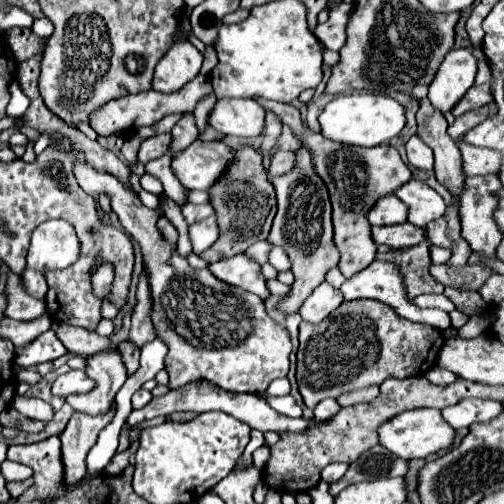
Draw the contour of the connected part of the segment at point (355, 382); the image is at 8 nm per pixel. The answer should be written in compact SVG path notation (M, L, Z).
M349 300L319 324L303 320L299 342L297 384L303 402L309 408L315 408L325 398L337 398L345 392L373 384L379 386L387 378L425 374L437 364L445 340L437 328L395 316L395 312L379 300Z

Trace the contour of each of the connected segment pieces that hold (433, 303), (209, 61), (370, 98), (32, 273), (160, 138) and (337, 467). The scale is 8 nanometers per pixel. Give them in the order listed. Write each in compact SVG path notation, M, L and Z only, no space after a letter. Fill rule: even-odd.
M423 294L423 296L417 296L415 304L419 308L439 308L439 310L445 310L445 312L451 312L455 308L455 304L447 296L443 296L443 294Z
M206 46L206 50L203 56L204 60L199 74L208 76L210 75L211 70L217 65L218 58L215 49L211 46Z
M341 94L333 98L319 116L321 134L339 144L379 146L389 142L405 126L403 106L383 94Z
M47 220L47 222L43 222L33 232L31 248L29 248L29 254L27 254L27 270L21 274L25 284L27 284L27 292L35 298L45 298L47 282L45 282L43 272L45 270L67 268L71 262L77 260L77 256L79 256L79 240L77 240L75 230L71 228L71 224L67 224L65 220Z
M157 134L157 136L151 136L151 138L147 138L143 144L141 144L141 148L139 148L139 154L137 154L137 158L139 158L139 162L149 162L149 160L155 160L155 158L161 158L167 150L169 150L169 146L171 146L171 134Z
M329 464L327 468L323 468L323 476L321 480L325 482L337 482L345 472L347 472L347 464Z

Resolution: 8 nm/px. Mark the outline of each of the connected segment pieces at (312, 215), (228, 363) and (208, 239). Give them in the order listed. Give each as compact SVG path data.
M309 148L295 150L295 166L281 176L271 176L271 184L277 192L277 214L273 228L269 232L269 242L281 246L293 264L293 290L279 304L281 312L295 312L301 308L307 296L325 280L331 266L339 262L339 250L333 242L333 222L331 222L331 200L325 182L313 168L313 152Z
M77 162L75 178L91 196L99 192L109 194L111 208L119 216L125 232L141 244L143 270L153 300L151 322L157 338L169 348L165 356L169 388L179 388L193 380L207 380L229 392L259 394L265 392L275 378L287 376L291 354L289 330L267 314L259 296L225 284L209 270L191 268L187 260L177 254L177 244L171 244L157 228L157 212L145 208L139 196L111 174L97 172L89 164Z
M215 214L211 218L207 218L207 220L201 220L201 222L193 224L193 226L189 226L189 238L191 238L195 254L201 254L203 250L207 250L219 238Z

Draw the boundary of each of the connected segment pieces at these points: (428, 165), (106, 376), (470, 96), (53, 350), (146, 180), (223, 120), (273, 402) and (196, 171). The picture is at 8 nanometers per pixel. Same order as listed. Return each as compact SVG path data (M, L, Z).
M413 136L407 142L407 158L409 158L409 164L415 168L421 168L427 172L433 170L433 152L421 142L419 136Z
M103 350L85 358L85 374L95 382L95 388L87 394L67 396L67 404L79 412L103 414L111 406L115 394L127 380L127 368L117 350Z
M491 84L473 86L473 88L467 90L467 94L459 100L459 104L451 112L453 112L453 116L461 116L465 112L471 112L471 110L477 110L477 108L485 106L491 100L493 100L493 96L491 96Z
M47 330L41 336L37 336L37 340L29 342L23 348L17 348L15 362L19 366L35 366L35 364L41 364L41 362L55 360L63 354L67 354L67 350L61 344L61 340L57 338L57 334L53 330Z
M145 173L141 177L140 184L144 190L154 195L160 195L163 192L163 187L161 182L149 174Z
M221 98L211 110L207 124L225 136L257 138L263 130L265 110L249 98Z
M275 396L275 398L269 398L269 406L283 414L283 416L289 416L289 418L301 418L301 408L297 406L297 402L293 400L293 396Z
M195 140L171 158L171 170L187 190L209 190L231 162L231 148L225 142Z

